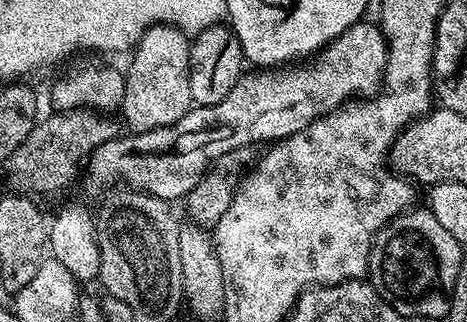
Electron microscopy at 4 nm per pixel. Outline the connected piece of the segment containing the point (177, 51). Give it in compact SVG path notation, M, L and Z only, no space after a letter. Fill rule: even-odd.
M151 26L131 51L132 63L124 75L124 99L120 110L133 131L173 126L194 103L190 96L189 35L179 26Z

